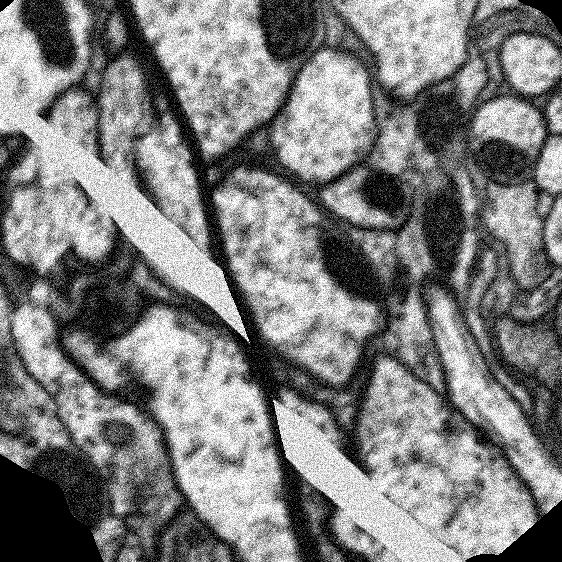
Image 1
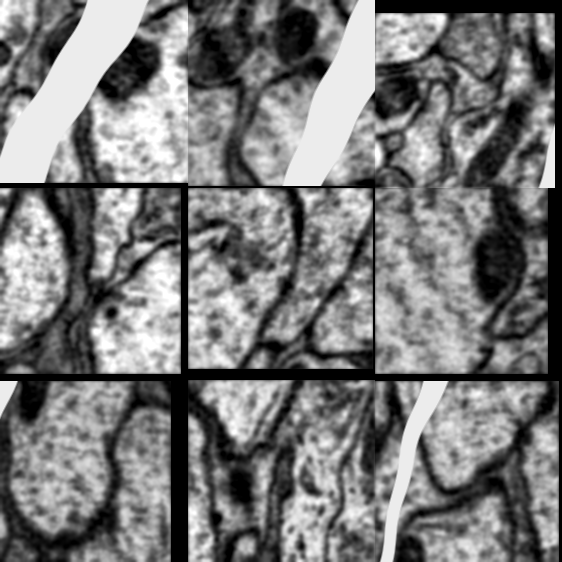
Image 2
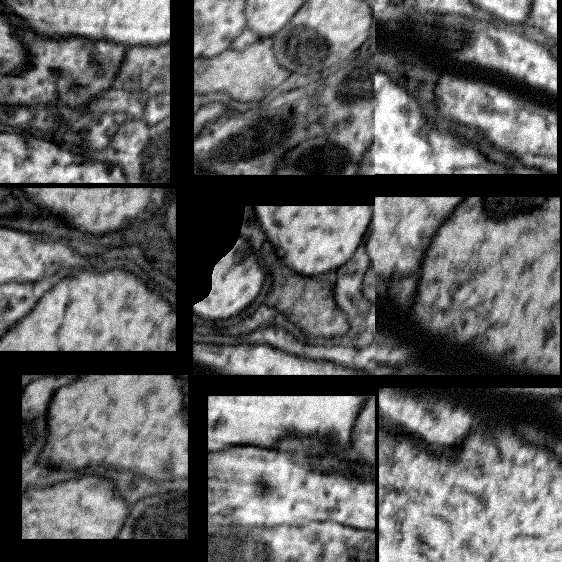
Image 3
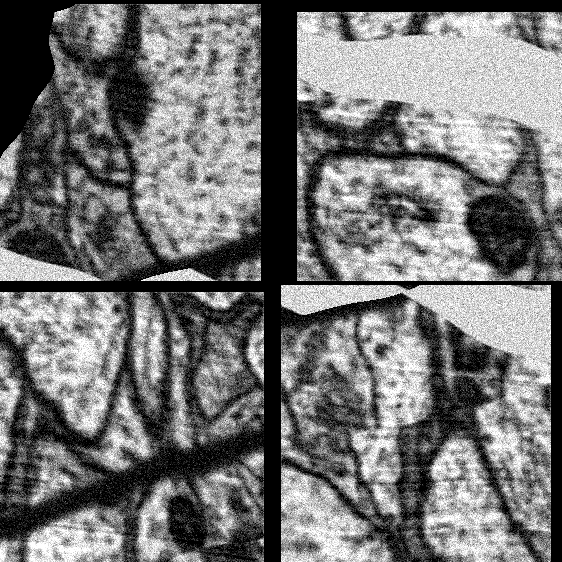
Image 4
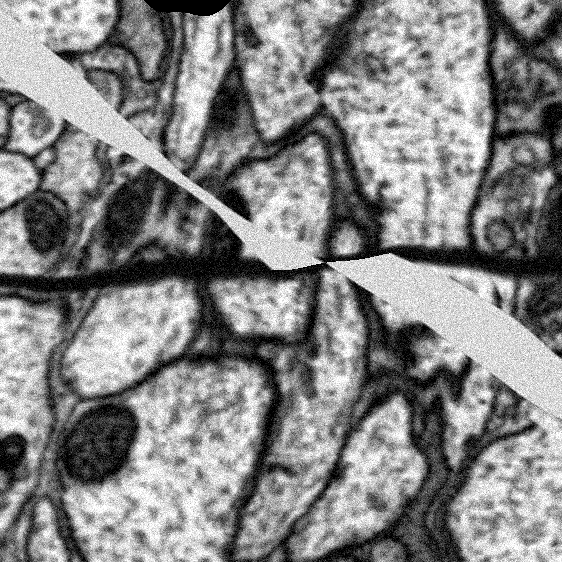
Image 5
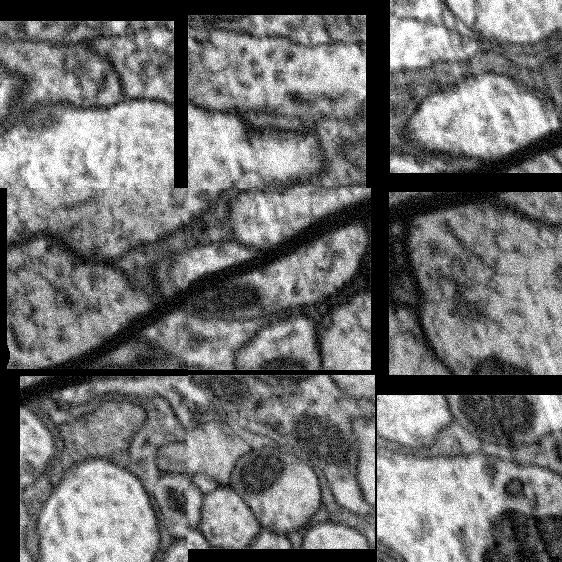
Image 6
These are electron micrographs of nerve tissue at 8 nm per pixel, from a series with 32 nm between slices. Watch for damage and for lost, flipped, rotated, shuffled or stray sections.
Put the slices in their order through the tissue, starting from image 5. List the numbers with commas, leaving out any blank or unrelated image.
5, 1, 3, 6, 4, 2

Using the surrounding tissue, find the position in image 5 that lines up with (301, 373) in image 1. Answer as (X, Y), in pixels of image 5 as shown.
(333, 160)

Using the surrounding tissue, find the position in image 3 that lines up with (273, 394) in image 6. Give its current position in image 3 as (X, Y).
(308, 128)

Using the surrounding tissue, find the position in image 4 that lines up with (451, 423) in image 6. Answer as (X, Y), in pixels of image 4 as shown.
(511, 185)

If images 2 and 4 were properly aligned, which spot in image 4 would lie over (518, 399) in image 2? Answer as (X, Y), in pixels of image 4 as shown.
(28, 321)

